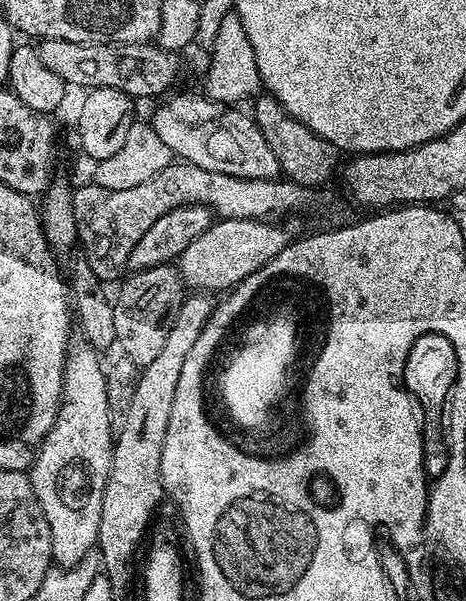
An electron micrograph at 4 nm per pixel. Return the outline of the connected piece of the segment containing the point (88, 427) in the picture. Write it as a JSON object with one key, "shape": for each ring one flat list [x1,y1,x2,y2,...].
{"shape":[[78,341,66,352,66,368,62,382,62,404,58,416,38,446,34,462,28,468,32,489,40,501,40,509,52,533,52,560,60,567,74,567,97,548,100,533,100,509,104,505,104,489,110,476,110,462,114,456,115,432,110,431,112,416,108,409,106,373,99,352,89,343]]}

